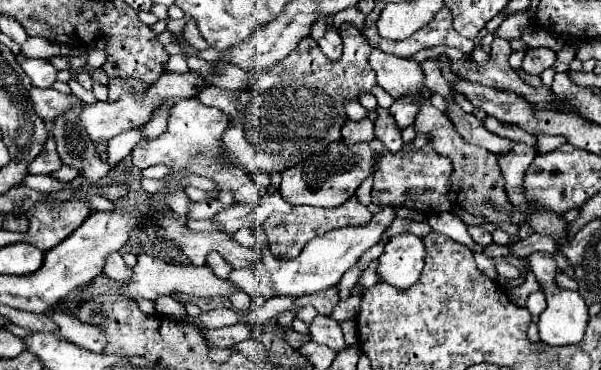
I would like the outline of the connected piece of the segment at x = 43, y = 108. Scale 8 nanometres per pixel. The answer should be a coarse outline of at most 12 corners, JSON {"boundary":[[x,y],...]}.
{"boundary":[[30,89],[40,119],[56,119],[80,99],[56,89]]}

